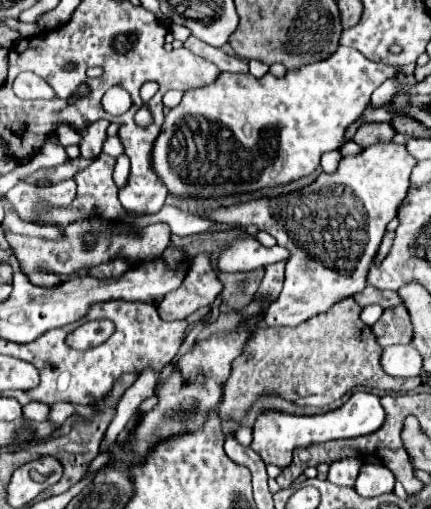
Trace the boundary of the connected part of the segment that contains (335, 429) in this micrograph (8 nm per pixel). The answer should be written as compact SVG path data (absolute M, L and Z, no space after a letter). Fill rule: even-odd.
M355 392L341 408L325 412L325 414L313 414L313 416L297 416L287 414L279 410L263 410L259 412L255 424L253 424L253 442L251 448L261 456L265 464L275 464L279 468L285 468L291 464L291 456L295 448L321 444L337 438L357 438L363 434L375 432L385 420L385 410L379 404L379 396L373 392Z

